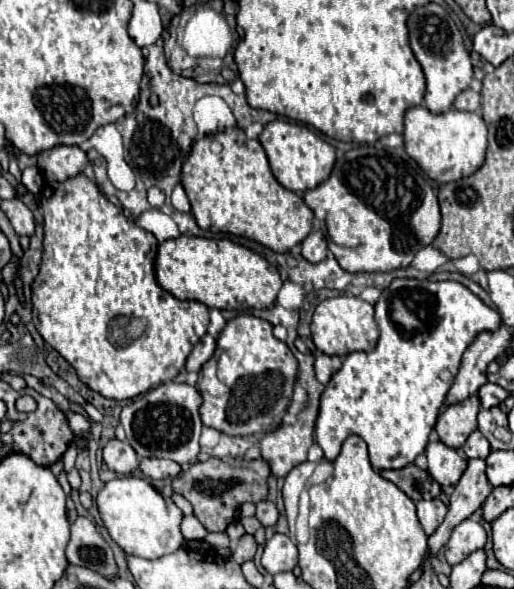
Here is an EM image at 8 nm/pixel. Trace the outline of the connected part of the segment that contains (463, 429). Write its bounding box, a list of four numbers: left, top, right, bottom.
[436,395,480,449]

